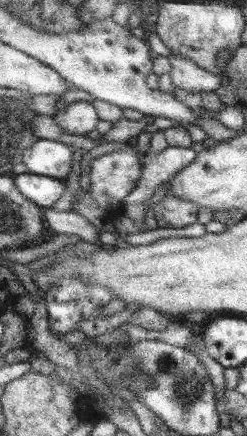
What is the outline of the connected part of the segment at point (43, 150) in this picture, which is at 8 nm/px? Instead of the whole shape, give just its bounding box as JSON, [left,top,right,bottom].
[25,139,75,180]

